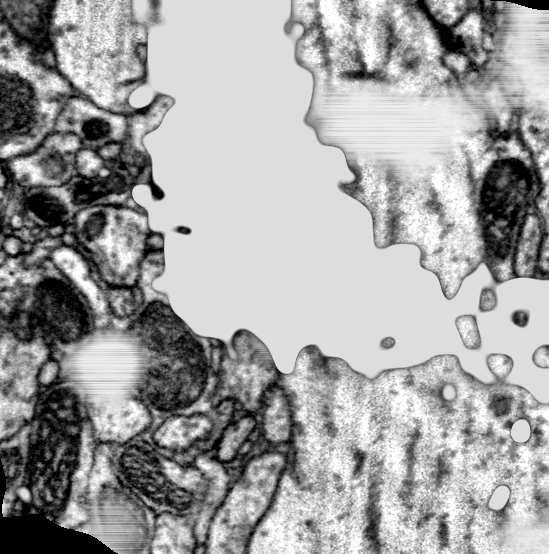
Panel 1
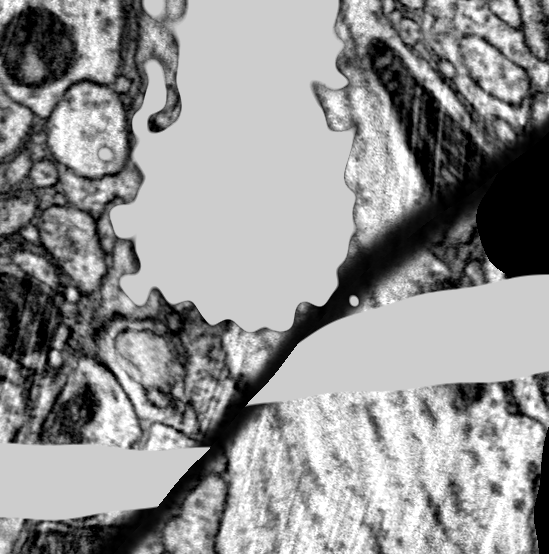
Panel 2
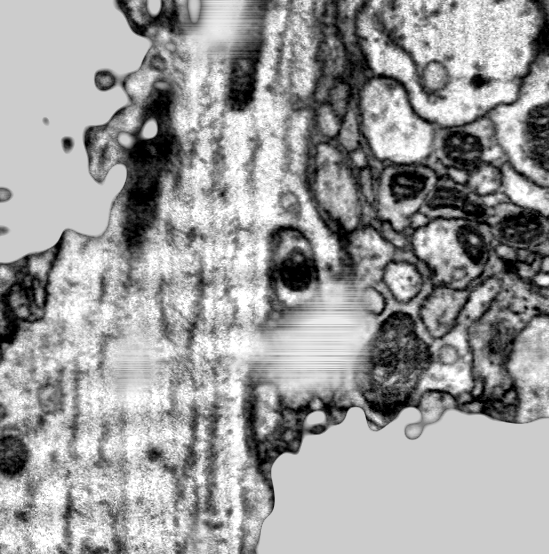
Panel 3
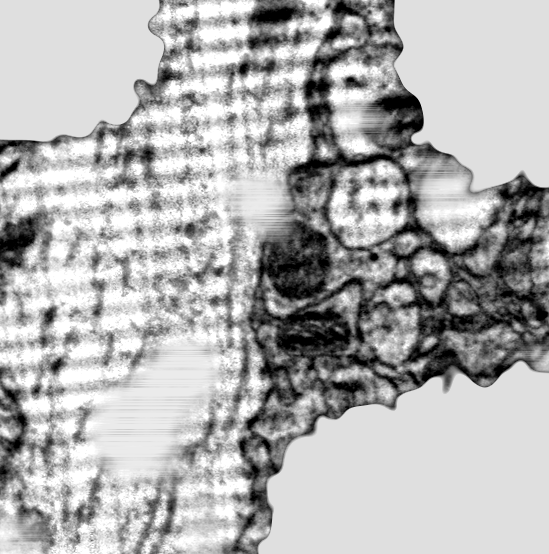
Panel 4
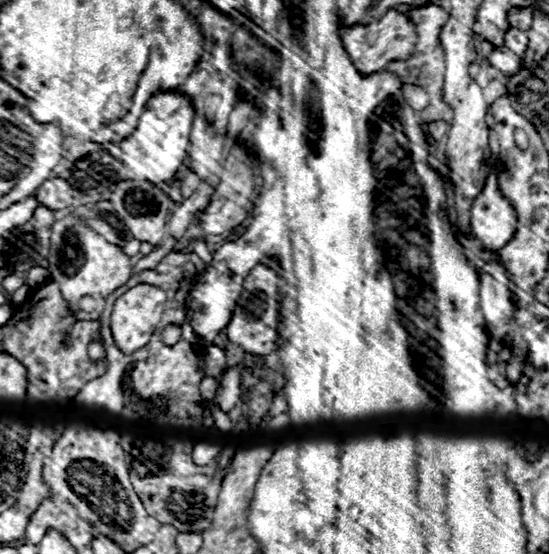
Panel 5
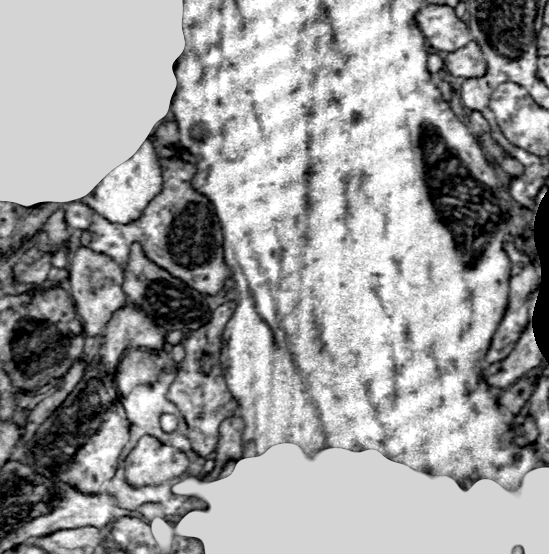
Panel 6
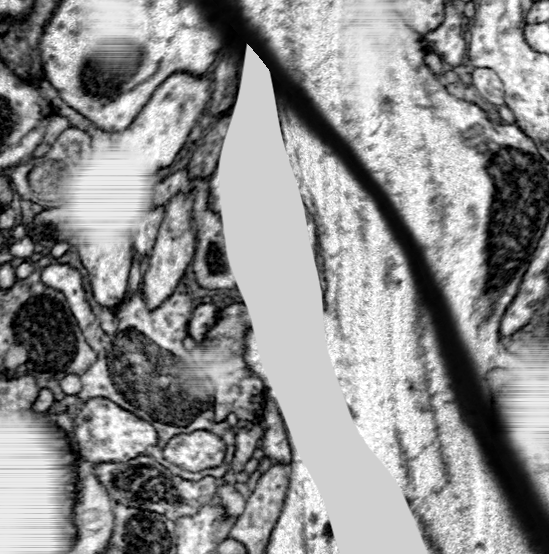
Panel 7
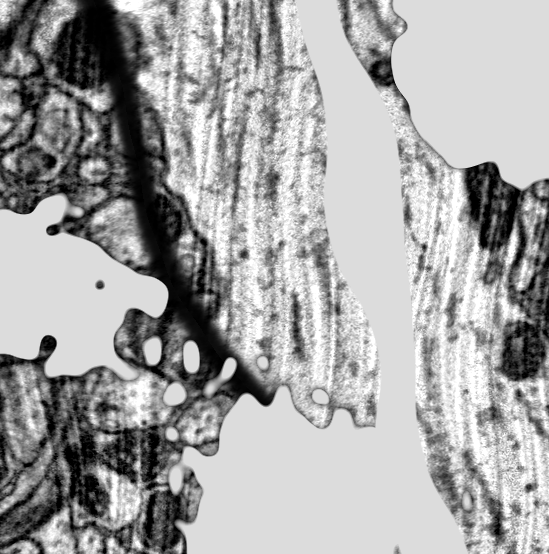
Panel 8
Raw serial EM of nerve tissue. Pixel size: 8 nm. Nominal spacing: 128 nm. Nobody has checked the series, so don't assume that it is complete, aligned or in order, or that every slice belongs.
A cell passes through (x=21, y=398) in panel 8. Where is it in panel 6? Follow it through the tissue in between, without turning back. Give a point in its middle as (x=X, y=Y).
(x=0, y=437)

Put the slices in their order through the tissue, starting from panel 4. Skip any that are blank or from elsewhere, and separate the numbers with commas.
4, 6, 2, 8, 7, 1, 3, 5

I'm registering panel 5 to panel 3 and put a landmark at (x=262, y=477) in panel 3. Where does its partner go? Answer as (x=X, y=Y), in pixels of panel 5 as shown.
(x=278, y=458)

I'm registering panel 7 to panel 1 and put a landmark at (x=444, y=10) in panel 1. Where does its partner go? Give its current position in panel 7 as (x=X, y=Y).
(x=408, y=16)

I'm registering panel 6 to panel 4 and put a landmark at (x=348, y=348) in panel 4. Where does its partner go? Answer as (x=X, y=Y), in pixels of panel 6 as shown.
(x=146, y=325)

